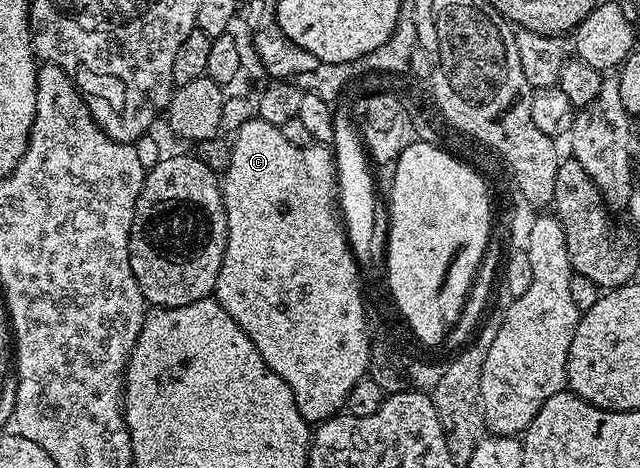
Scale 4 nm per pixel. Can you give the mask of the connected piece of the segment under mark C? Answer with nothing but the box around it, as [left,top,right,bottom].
[213,115,366,423]

